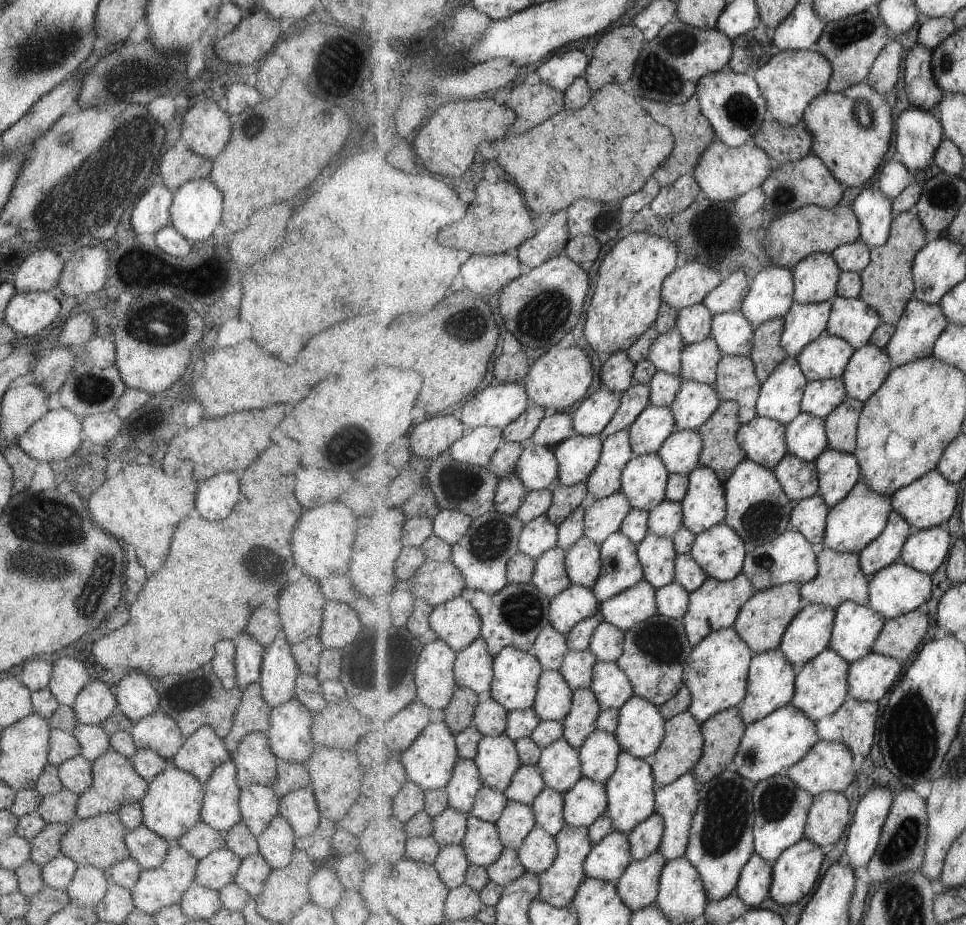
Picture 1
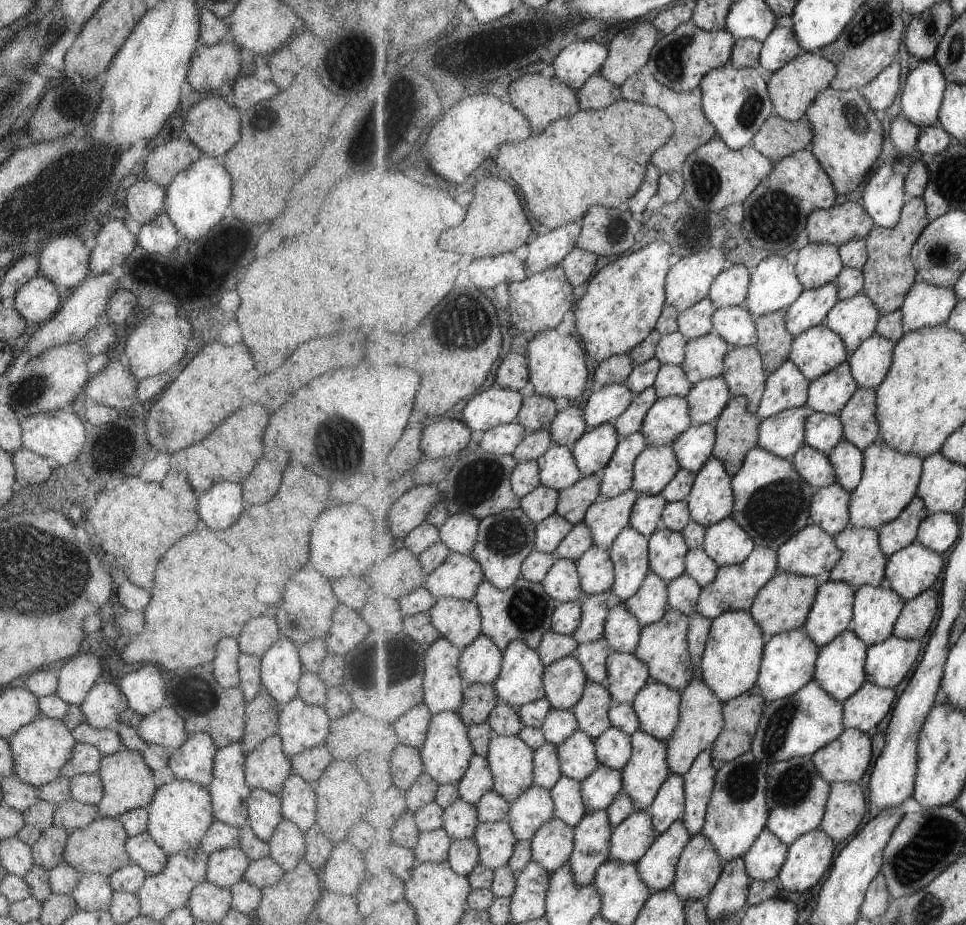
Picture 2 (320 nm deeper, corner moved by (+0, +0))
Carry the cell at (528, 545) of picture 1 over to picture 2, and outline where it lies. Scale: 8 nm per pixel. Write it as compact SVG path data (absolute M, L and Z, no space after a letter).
M559 513L552 514L543 522L536 523L536 549L555 553L561 542L572 533L575 525Z

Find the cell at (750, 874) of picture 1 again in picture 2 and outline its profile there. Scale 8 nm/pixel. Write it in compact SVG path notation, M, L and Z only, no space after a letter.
M765 827L754 845L744 854L746 867L752 879L773 881L779 876L788 858L790 846L772 830Z

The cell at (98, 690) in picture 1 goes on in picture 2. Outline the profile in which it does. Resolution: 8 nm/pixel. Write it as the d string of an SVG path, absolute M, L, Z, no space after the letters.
M98 680L78 706L89 726L105 729L117 724L118 716L128 706L123 693L104 680Z

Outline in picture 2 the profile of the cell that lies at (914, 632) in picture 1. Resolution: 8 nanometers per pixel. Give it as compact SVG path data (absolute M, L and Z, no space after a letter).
M931 587L917 598L906 601L894 635L909 640L925 638L937 614L939 614L939 594Z

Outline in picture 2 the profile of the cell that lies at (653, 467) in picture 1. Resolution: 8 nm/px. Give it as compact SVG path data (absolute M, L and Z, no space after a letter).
M649 445L636 458L633 489L643 495L659 495L680 470L672 445Z

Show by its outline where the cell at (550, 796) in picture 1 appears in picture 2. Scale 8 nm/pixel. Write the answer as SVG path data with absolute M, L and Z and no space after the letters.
M563 775L551 792L556 804L556 816L573 828L579 825L589 812L582 794L582 782Z

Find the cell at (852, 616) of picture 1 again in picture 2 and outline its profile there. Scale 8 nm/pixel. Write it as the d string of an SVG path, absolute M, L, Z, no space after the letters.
M860 586L855 589L856 601L850 630L855 631L869 646L885 642L894 635L898 618L906 605L906 600L891 586Z

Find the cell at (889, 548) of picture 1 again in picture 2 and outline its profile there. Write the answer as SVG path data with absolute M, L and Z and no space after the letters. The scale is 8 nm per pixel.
M917 495L899 517L878 529L885 554L890 557L913 544L918 537L920 524L931 514L925 501Z

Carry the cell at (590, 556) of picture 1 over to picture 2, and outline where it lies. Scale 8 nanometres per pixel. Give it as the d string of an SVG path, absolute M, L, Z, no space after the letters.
M594 544L576 563L584 595L612 592L616 569L609 551Z

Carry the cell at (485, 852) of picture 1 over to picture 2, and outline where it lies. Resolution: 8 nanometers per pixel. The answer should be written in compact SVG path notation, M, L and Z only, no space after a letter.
M508 820L480 822L474 839L480 848L480 862L494 871L509 865L518 841Z

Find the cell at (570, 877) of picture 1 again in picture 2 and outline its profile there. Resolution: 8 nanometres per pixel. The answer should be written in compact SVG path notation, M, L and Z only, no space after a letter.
M589 810L574 828L576 845L569 863L580 887L593 885L600 866L610 859L614 828L607 810Z

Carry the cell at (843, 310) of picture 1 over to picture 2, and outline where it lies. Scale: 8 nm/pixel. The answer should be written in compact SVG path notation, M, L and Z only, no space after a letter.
M864 291L839 301L830 311L825 324L844 338L852 355L876 332L880 309Z

